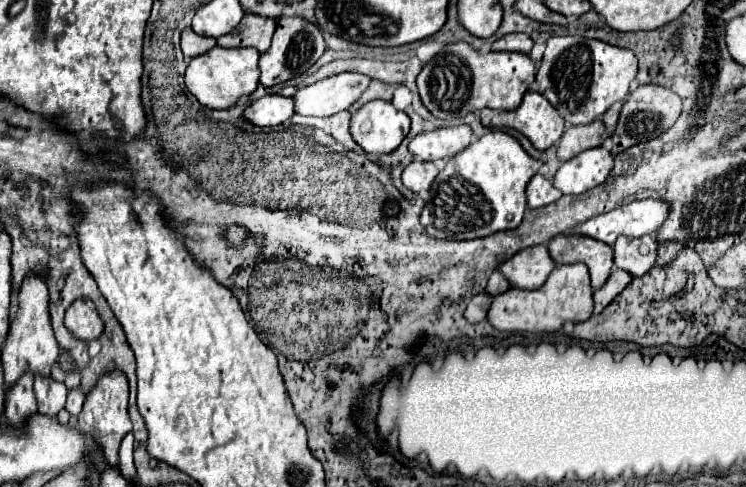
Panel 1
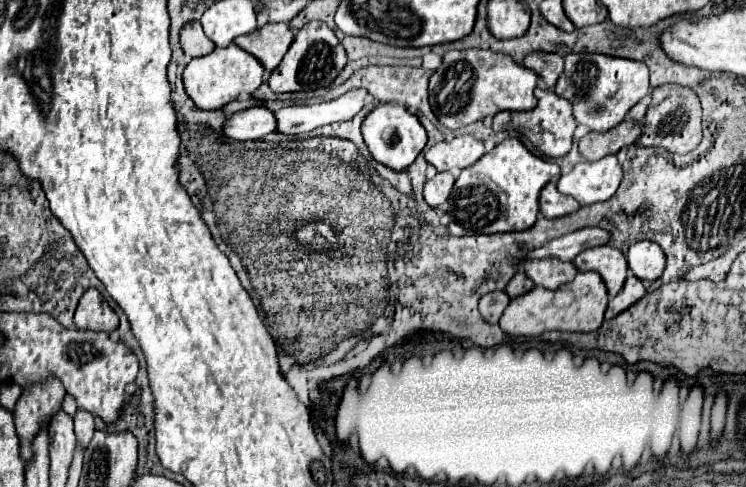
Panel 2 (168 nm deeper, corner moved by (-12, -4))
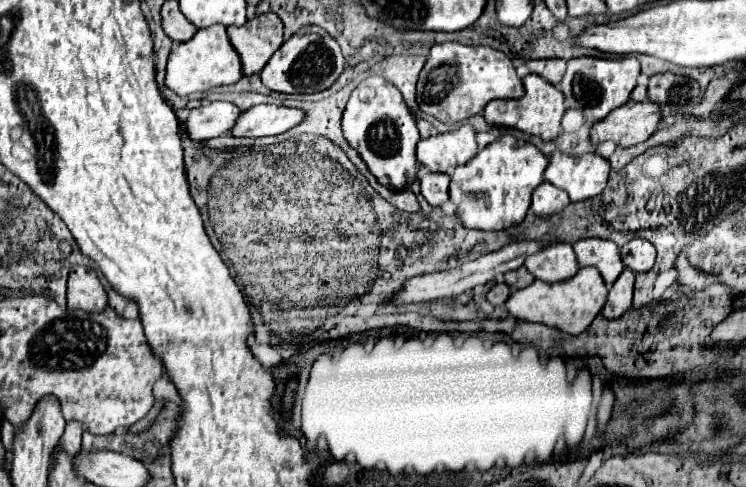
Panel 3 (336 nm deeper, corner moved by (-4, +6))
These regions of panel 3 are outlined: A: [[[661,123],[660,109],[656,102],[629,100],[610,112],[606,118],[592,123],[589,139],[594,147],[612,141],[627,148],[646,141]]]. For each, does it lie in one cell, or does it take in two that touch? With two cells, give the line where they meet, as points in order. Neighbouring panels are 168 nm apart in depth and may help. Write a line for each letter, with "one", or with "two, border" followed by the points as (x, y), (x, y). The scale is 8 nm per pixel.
A: one

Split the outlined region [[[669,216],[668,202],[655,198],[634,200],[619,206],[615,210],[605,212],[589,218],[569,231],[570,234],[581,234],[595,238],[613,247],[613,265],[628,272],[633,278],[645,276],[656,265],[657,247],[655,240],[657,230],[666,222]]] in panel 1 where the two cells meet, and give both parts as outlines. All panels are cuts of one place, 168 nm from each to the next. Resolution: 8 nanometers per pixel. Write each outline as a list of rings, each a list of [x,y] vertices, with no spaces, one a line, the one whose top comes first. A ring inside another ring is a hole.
[[[655,198],[634,200],[628,204],[619,206],[615,210],[605,212],[589,218],[586,222],[578,224],[569,231],[570,234],[581,234],[585,237],[595,238],[596,241],[609,244],[614,247],[618,237],[628,236],[629,238],[650,235],[655,237],[657,230],[666,222],[669,216],[668,202]]]
[[[621,235],[613,247],[613,265],[633,278],[645,276],[656,265],[658,245],[650,235],[633,238]]]

